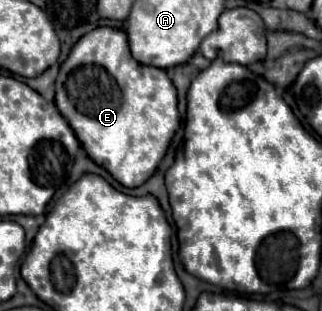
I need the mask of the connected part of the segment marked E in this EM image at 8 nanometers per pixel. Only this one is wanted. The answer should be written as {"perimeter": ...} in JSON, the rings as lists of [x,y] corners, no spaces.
{"perimeter":[[[97,27],[85,33],[61,63],[55,81],[55,105],[79,137],[87,155],[107,169],[123,187],[139,187],[145,183],[161,163],[175,131],[179,129],[177,91],[163,69],[137,63],[131,57],[127,35],[113,27]]]}

